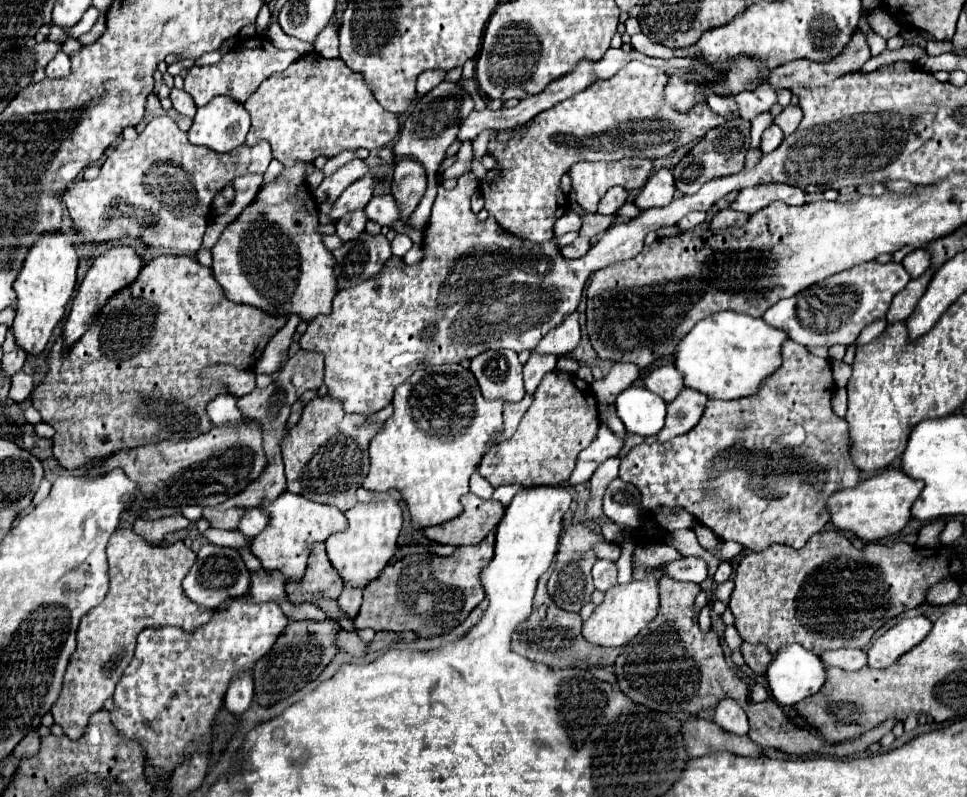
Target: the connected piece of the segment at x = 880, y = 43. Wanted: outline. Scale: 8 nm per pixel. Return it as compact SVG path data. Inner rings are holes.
M869 30L867 32L869 36L869 48L871 48L871 56L879 56L883 50L885 50L885 38L881 38L881 36L877 36L873 30Z

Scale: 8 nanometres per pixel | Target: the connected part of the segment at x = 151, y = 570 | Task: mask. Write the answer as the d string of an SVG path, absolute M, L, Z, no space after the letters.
M115 530L107 544L107 556L109 556L109 578L111 578L109 592L97 608L89 610L81 618L79 630L77 630L77 650L71 654L61 696L59 696L57 704L51 708L55 724L59 724L71 740L79 740L83 736L89 716L93 712L101 710L103 702L113 696L123 670L129 666L129 662L133 658L135 642L137 642L137 636L141 630L161 628L161 626L179 626L179 628L191 632L211 620L211 610L193 604L183 594L181 580L187 576L189 568L195 562L193 550L187 548L183 542L175 542L171 546L153 546L147 540L143 540L139 534L135 534L133 530Z

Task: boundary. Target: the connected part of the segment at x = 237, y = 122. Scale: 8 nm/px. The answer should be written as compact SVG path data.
M217 96L207 106L197 108L187 138L191 144L227 154L245 144L247 132L249 114L245 112L243 104L227 96Z

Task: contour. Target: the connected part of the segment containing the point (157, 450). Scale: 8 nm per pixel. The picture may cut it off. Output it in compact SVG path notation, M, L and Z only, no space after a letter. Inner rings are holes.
M241 422L237 428L215 426L207 434L177 444L161 442L121 450L121 468L137 482L137 494L133 494L127 512L141 520L157 520L177 514L181 506L215 506L225 502L263 472L267 460L261 444L261 428L257 424Z

